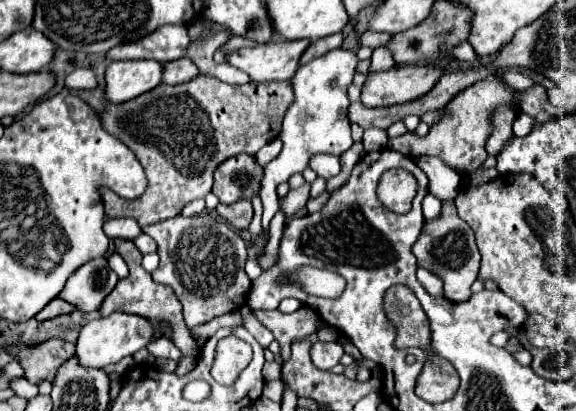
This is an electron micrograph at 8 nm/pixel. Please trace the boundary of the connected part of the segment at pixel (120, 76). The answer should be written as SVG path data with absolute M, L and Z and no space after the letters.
M112 61L106 67L104 79L106 99L124 103L160 85L162 65L154 61Z

